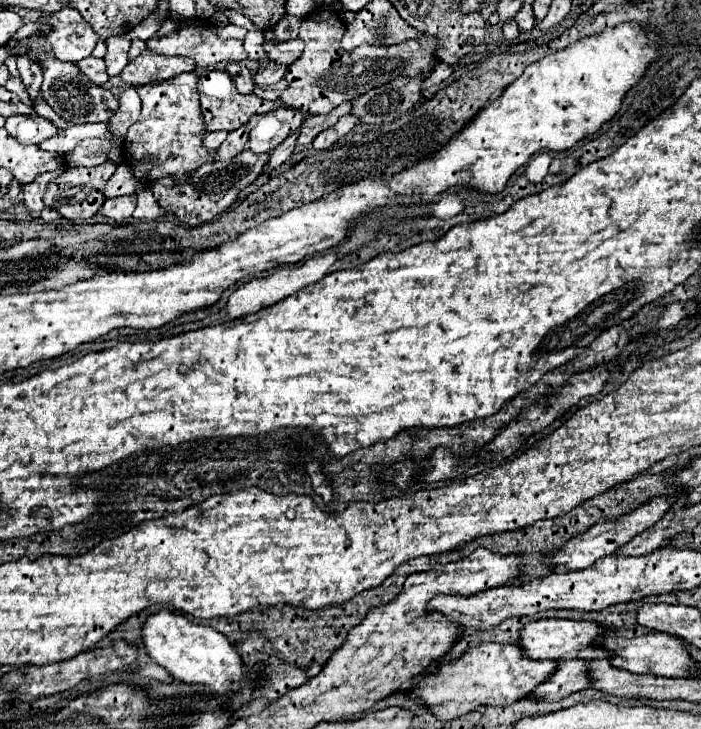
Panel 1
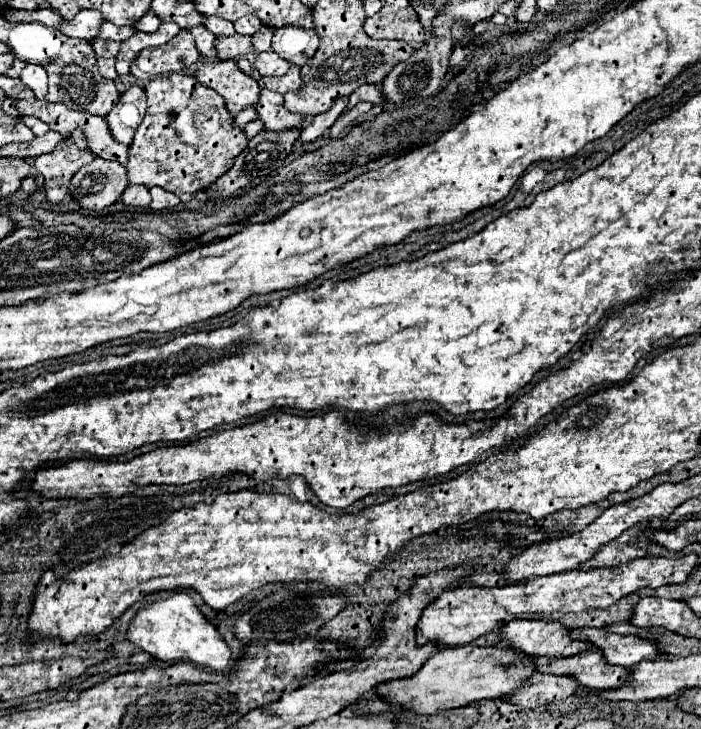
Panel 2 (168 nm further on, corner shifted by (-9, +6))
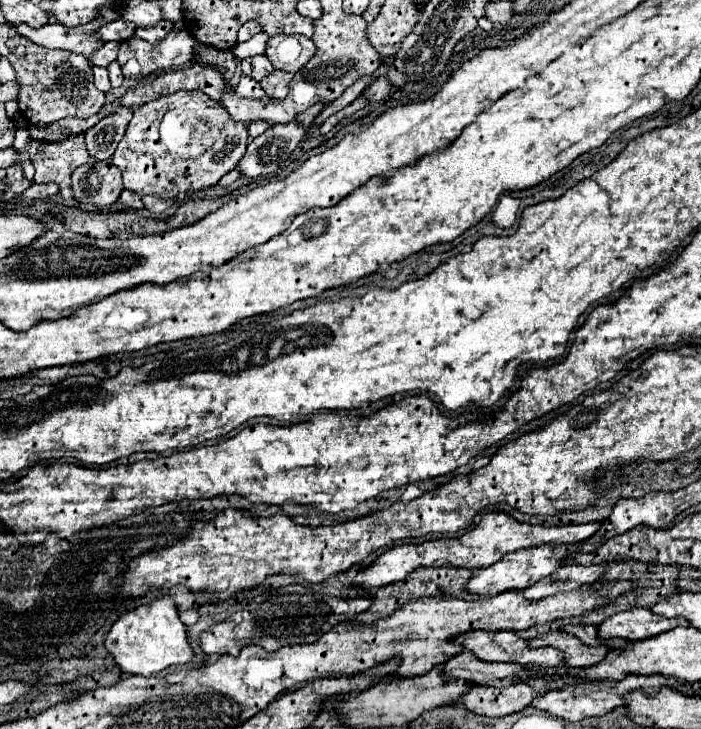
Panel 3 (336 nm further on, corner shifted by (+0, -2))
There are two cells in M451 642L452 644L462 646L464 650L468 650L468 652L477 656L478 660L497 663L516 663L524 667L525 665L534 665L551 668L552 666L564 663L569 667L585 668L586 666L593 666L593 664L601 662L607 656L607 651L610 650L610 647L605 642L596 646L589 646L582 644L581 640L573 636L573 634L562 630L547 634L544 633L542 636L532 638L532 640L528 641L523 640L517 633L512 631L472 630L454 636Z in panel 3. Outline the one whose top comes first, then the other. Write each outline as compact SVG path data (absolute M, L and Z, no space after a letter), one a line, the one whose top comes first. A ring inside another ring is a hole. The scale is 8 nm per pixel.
M472 630L454 636L452 644L462 646L478 660L497 663L516 663L539 667L562 664L562 652L550 647L528 648L527 641L512 631Z
M564 631L549 632L527 641L528 648L550 647L562 652L562 663L569 667L585 668L601 662L610 647L602 642L596 646L582 644L579 638Z

